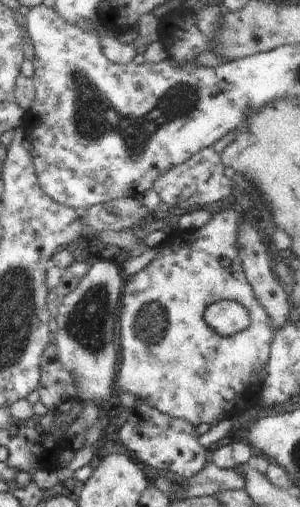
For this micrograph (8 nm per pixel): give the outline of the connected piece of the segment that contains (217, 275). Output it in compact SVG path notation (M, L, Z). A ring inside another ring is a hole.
M221 210L211 215L211 218L196 231L188 235L187 231L183 229L172 230L171 233L166 235L166 238L158 245L158 252L155 258L150 262L150 265L146 267L146 273L150 275L150 293L148 295L150 304L145 305L125 305L123 304L123 295L118 307L118 352L119 352L119 363L117 365L114 387L116 391L120 390L126 393L131 393L135 398L143 399L146 403L154 406L158 411L163 414L169 415L176 419L186 420L188 423L197 427L206 423L206 425L217 425L224 418L231 417L232 415L240 414L251 407L254 407L256 397L260 391L260 371L264 368L269 355L271 352L271 346L274 344L275 331L270 327L268 314L265 313L264 308L258 303L258 300L253 294L252 286L246 279L243 265L239 256L237 248L237 236L239 235L239 227L237 224L243 219L244 214L238 213L235 210ZM222 300L234 300L235 302L243 305L250 314L251 322L250 325L241 332L234 334L233 336L219 336L213 329L208 327L206 321L204 321L204 312L206 308L214 302Z

